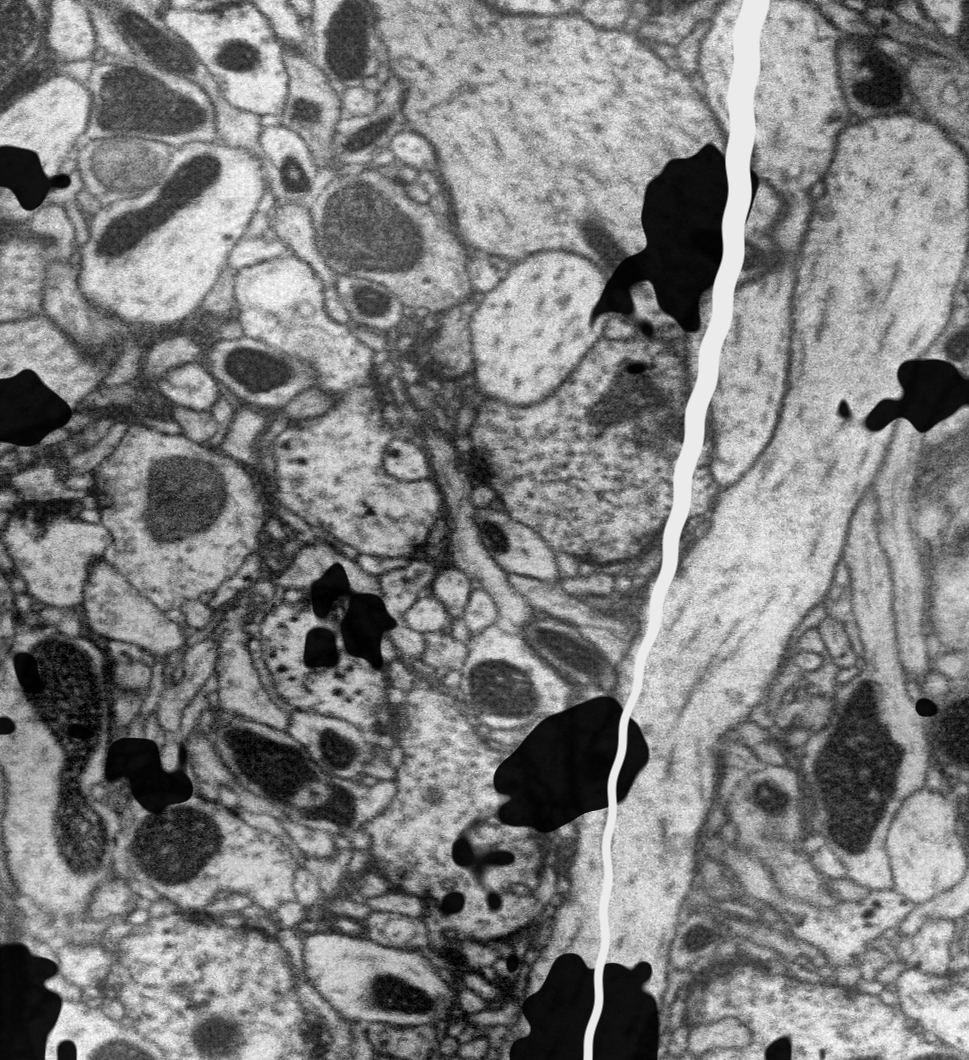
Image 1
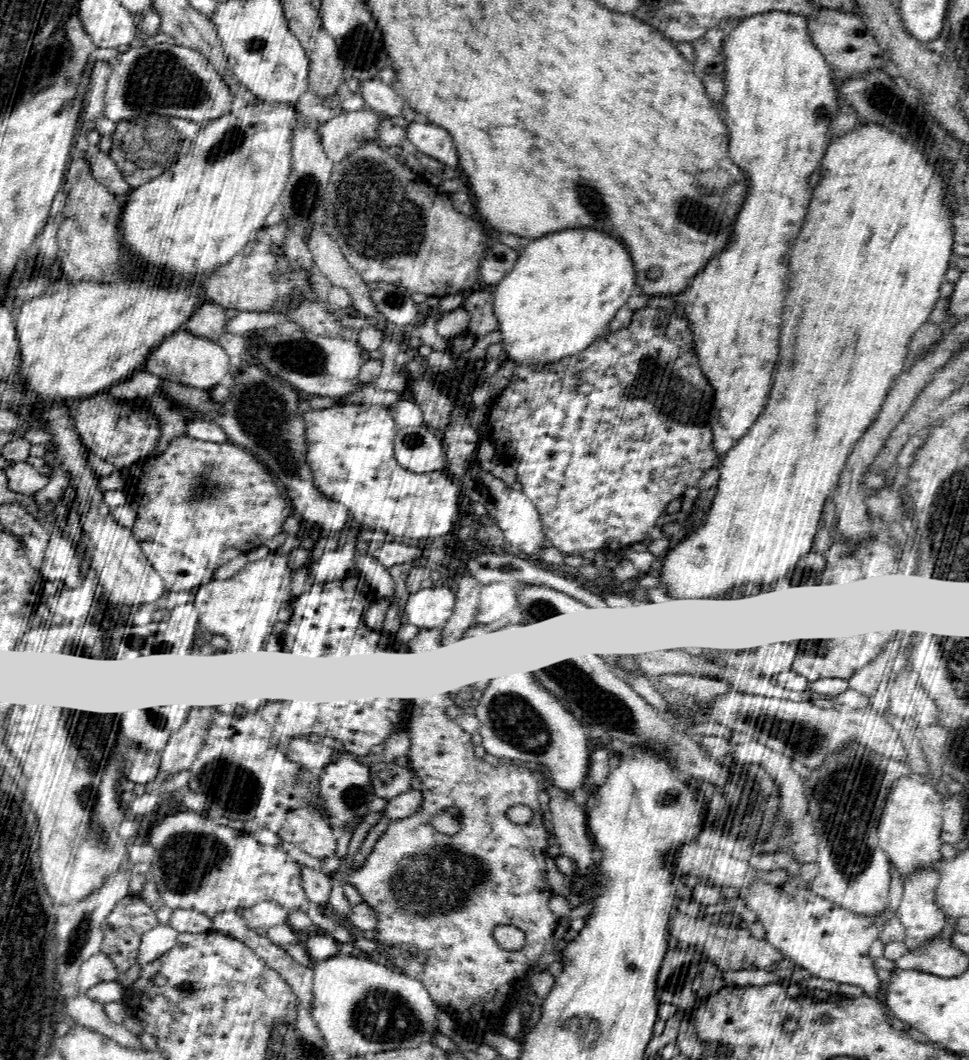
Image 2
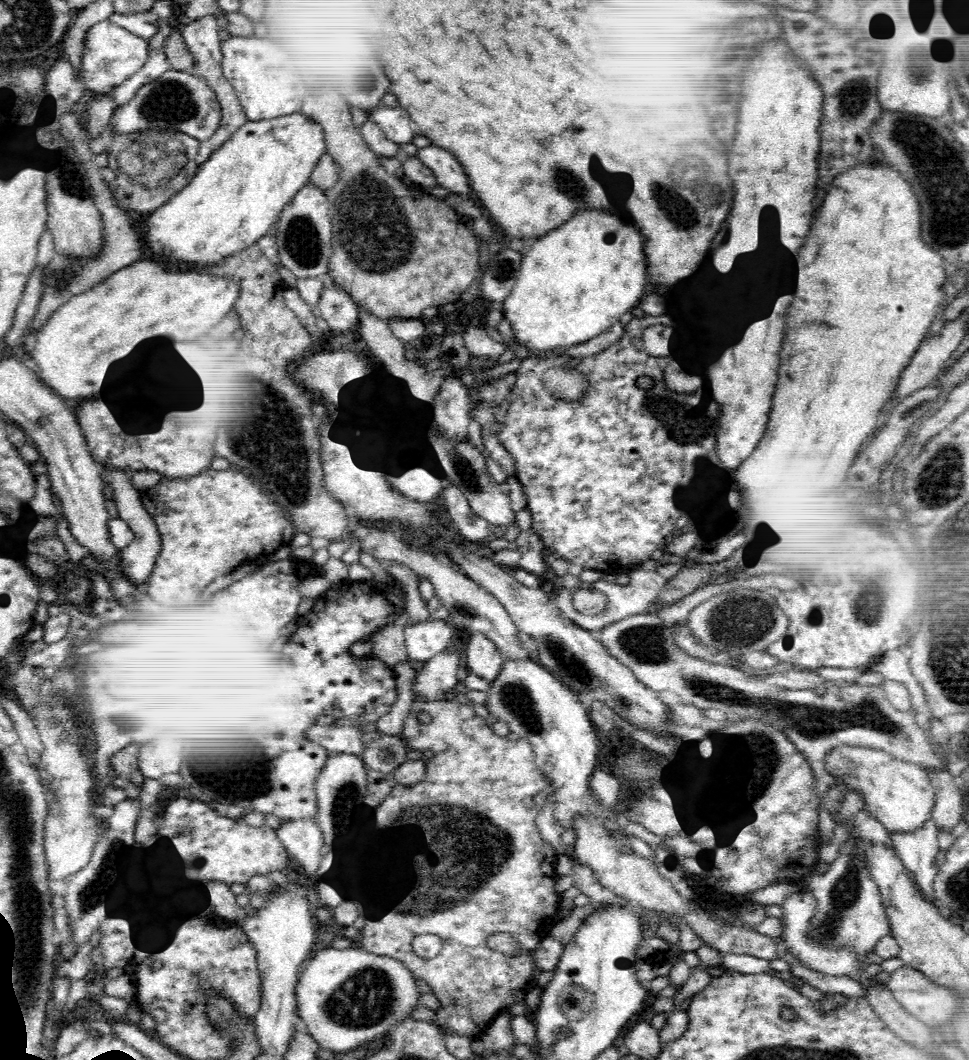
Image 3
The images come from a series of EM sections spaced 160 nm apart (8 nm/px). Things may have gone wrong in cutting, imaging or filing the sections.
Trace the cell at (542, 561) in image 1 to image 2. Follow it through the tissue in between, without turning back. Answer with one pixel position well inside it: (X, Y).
(521, 523)

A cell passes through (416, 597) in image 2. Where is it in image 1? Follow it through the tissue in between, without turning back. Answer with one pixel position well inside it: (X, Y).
(428, 615)

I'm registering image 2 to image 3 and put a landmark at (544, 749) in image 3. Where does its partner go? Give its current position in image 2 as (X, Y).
(545, 776)

